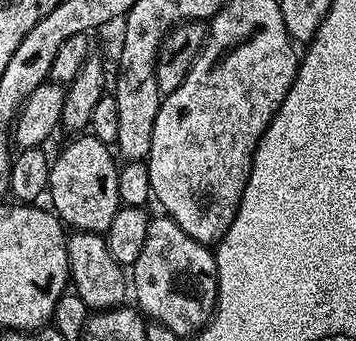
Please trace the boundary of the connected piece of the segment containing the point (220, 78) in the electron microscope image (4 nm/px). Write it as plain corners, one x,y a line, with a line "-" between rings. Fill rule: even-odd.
287,18
281,23
211,23
207,24
207,38
199,50
192,67
186,73
182,85
174,92
165,94
160,101
158,115
154,120
153,141
146,158
149,173
151,198
160,202
163,214
168,215
190,237
201,241
219,241
226,232
232,230
232,222
237,214
240,199
244,196
252,160
256,154
258,141
265,129
272,125
268,115
228,115
228,105
244,105
238,97
248,89
222,89
222,85
232,83
234,61
246,61
252,53
264,55
258,59
260,65
272,63
272,73
294,73
292,63
292,43
288,40
290,23

